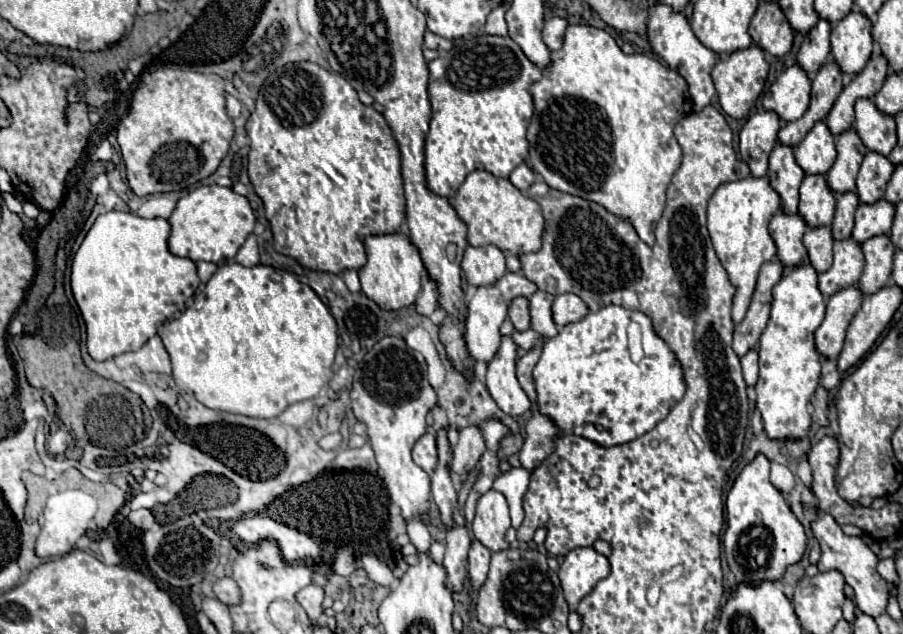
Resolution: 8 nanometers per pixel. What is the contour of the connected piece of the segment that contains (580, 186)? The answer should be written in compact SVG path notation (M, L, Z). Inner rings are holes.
M568 25L566 35L564 35L564 45L558 51L550 53L550 63L542 69L542 79L536 81L534 85L530 85L530 95L534 99L534 115L532 115L532 121L528 125L530 167L536 173L540 173L550 187L564 191L564 193L570 193L570 195L578 195L578 197L594 201L594 203L600 203L602 207L606 207L614 215L630 219L634 229L638 231L640 239L648 245L654 245L654 227L656 227L656 223L664 211L666 187L668 187L672 175L676 173L676 169L680 167L680 161L682 161L682 151L680 151L680 145L678 145L672 129L684 115L688 115L692 111L692 99L688 93L686 79L678 71L664 67L660 61L656 61L652 57L646 57L640 53L632 53L632 55L622 53L618 43L604 29L598 29L592 25Z

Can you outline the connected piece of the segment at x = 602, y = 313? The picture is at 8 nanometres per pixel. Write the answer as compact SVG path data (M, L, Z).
M608 305L596 313L588 313L582 321L566 325L556 337L548 339L542 347L542 357L534 367L534 381L540 411L552 417L560 431L572 431L574 435L586 437L604 447L634 441L636 437L654 429L656 423L668 415L670 407L678 403L686 391L682 365L666 341L656 335L650 317L642 311L624 309L620 305Z

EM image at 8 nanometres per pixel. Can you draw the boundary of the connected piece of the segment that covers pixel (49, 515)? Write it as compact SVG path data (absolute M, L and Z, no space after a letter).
M62 491L62 493L52 495L42 513L44 523L42 523L42 531L36 539L36 555L44 559L44 557L66 555L68 551L72 551L76 541L86 533L88 523L92 521L96 509L98 509L96 499L84 491Z

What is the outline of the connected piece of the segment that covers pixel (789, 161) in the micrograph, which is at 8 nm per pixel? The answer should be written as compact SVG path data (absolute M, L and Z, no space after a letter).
M776 143L774 151L770 153L770 167L768 167L770 185L778 191L782 199L782 207L786 213L798 213L798 189L804 179L802 167L798 167L794 159L794 149L784 143Z

